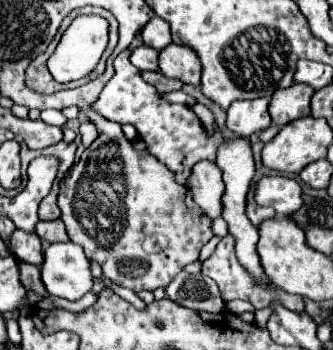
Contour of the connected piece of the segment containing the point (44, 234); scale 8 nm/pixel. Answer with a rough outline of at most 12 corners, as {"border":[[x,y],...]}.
{"border":[[61,219],[39,221],[35,227],[49,243],[69,241]]}

